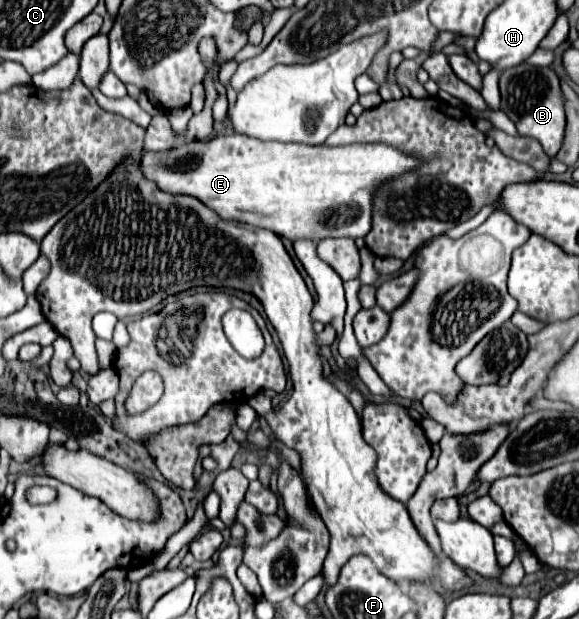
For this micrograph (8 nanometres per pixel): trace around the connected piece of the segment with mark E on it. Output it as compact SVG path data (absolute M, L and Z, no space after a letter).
M215 135L209 141L183 143L167 151L143 151L141 171L157 189L173 195L191 195L209 205L221 219L249 223L273 231L289 241L309 239L321 241L327 237L365 237L371 229L371 201L375 189L395 177L411 171L419 159L401 153L389 145L299 145L299 143L265 143L245 135Z

